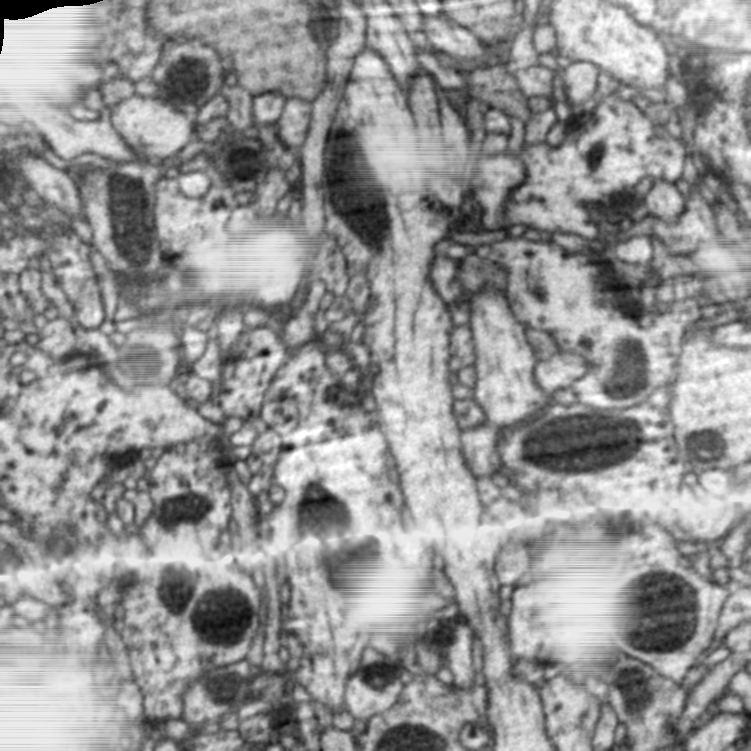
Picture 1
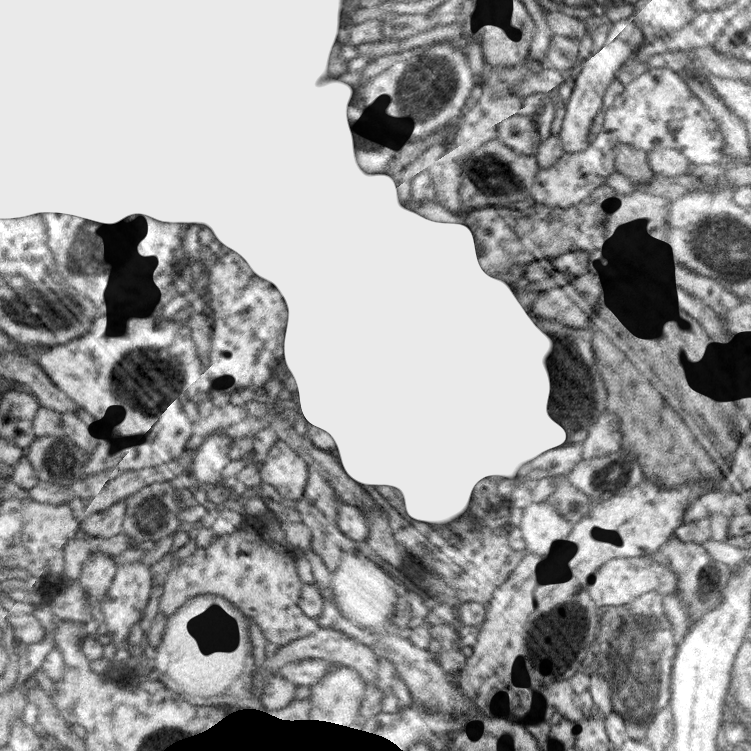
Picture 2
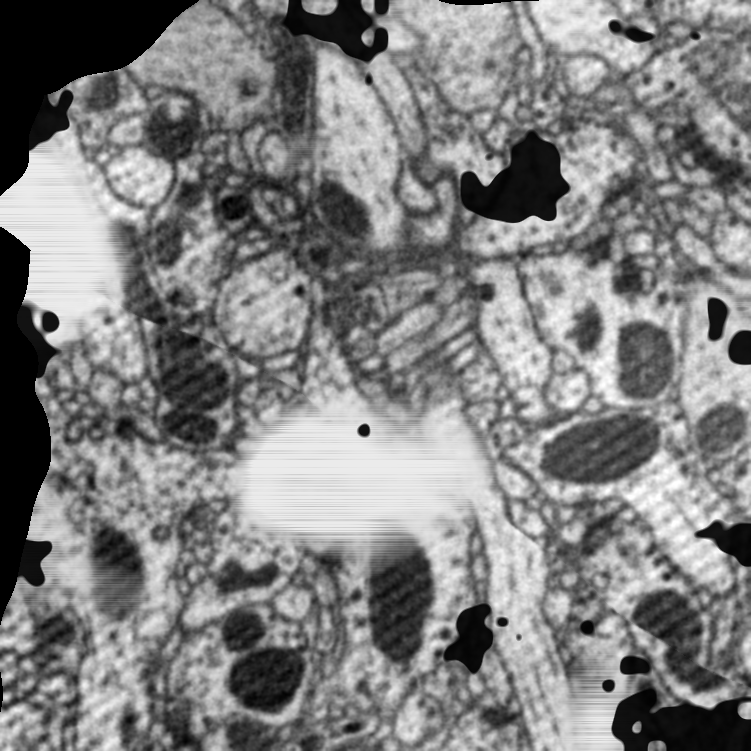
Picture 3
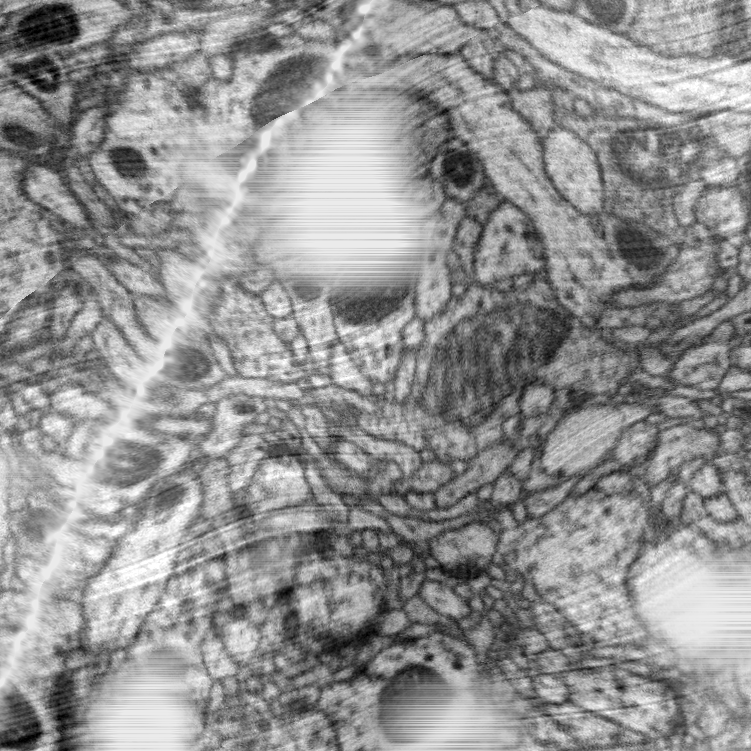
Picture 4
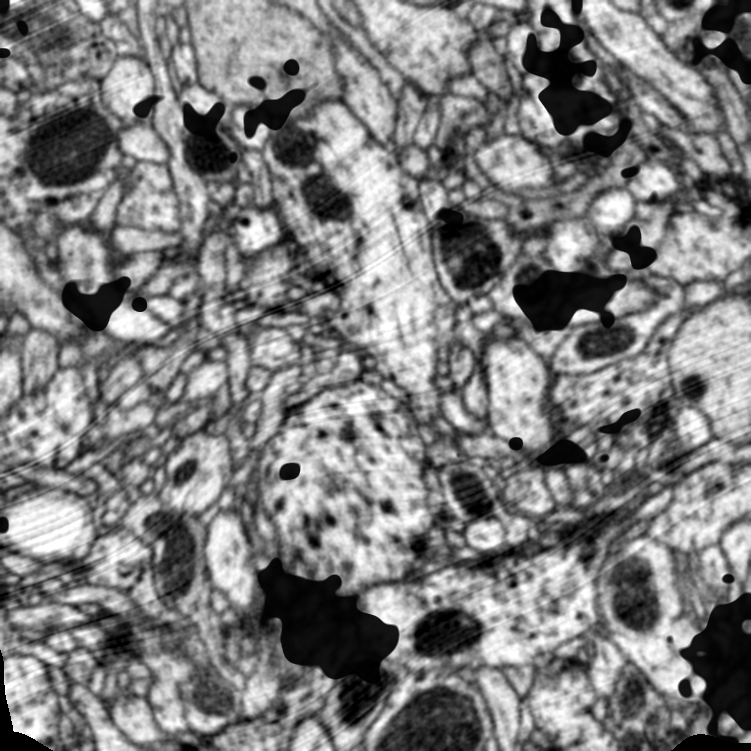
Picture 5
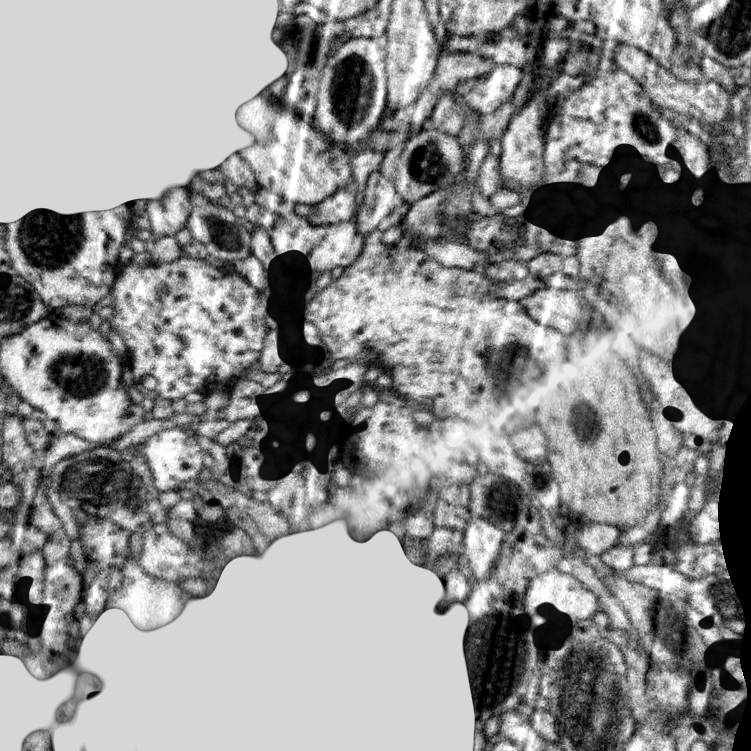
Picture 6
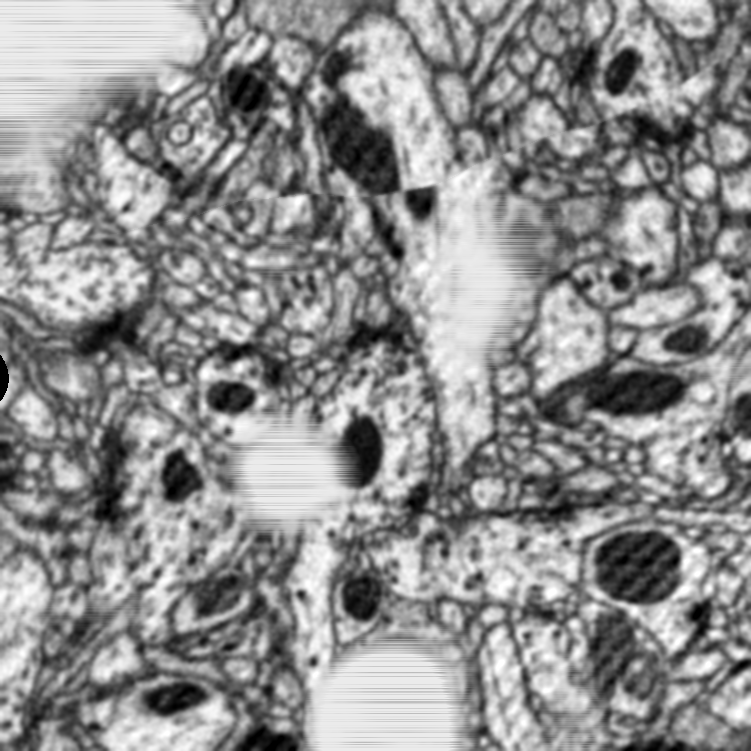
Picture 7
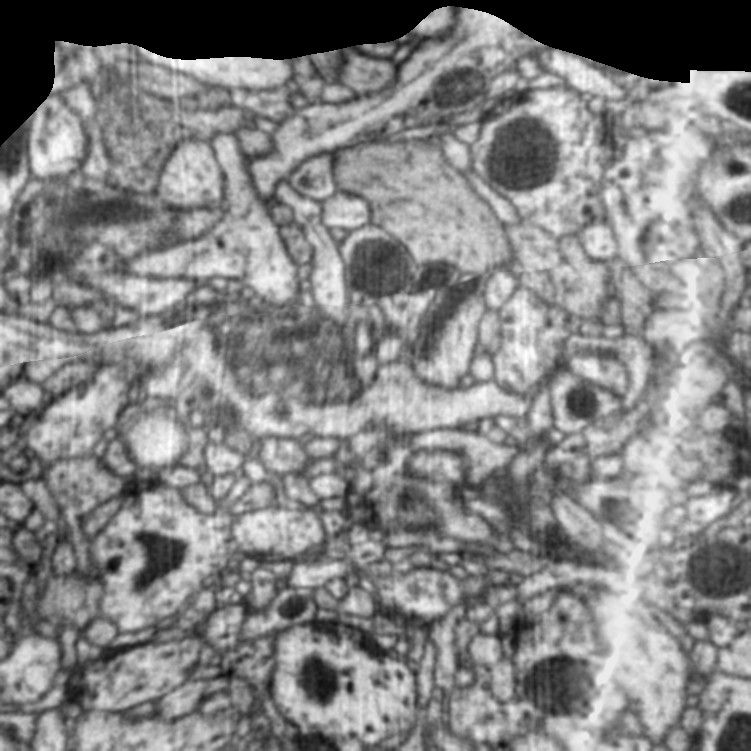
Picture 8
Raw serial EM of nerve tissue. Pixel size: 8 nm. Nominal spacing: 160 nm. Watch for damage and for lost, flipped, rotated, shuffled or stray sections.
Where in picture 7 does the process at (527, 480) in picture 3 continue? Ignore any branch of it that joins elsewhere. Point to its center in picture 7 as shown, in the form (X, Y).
(512, 382)

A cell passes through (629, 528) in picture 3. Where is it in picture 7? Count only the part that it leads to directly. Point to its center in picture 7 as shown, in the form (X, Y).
(645, 568)

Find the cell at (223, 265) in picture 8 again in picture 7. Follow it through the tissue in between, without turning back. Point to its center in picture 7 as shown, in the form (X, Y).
(170, 80)

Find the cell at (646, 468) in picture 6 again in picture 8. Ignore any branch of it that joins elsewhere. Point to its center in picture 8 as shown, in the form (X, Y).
(416, 197)

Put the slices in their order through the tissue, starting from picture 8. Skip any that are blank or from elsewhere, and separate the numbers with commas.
8, 4, 2, 6, 5, 7, 1, 3

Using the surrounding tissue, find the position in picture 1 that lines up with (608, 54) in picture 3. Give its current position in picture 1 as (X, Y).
(612, 54)

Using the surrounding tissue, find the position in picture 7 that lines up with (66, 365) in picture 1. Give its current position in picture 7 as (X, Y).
(91, 246)

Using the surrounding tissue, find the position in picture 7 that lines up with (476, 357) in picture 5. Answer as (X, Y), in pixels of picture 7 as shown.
(534, 336)

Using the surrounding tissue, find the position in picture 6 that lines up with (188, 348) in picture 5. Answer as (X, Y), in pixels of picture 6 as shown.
(313, 504)

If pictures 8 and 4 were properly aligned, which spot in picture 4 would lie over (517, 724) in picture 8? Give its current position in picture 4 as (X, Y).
(202, 717)

